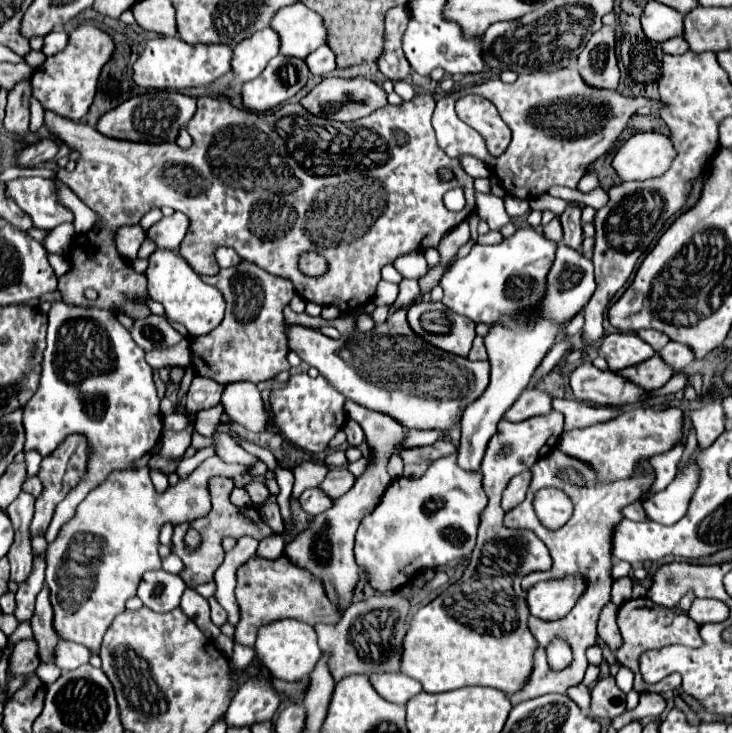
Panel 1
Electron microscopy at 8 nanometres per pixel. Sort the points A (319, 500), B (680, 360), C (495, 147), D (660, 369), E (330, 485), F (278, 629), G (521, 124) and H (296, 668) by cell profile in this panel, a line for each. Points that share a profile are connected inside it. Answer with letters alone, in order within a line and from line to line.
A
B
C
D
E
F H
G

